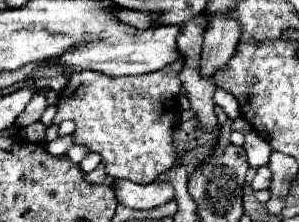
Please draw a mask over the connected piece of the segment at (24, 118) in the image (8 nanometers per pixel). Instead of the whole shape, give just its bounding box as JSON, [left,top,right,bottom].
[17,91,47,127]

